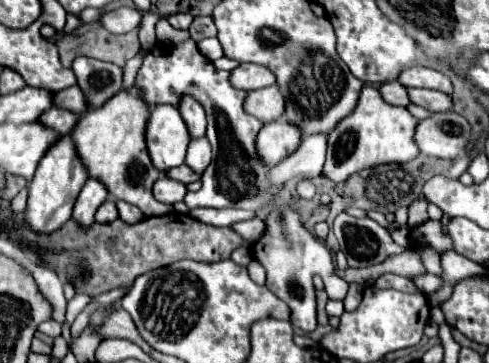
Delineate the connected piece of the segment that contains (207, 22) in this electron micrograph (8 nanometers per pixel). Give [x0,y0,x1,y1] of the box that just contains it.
[189,17,217,41]

